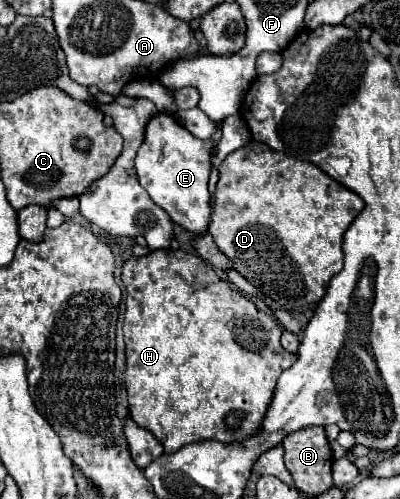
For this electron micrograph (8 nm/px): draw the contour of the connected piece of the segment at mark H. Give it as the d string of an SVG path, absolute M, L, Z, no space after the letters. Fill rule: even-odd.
M159 249L143 257L131 257L121 267L121 281L127 291L123 325L127 355L125 387L129 413L139 427L151 431L167 453L207 437L235 441L235 437L255 433L277 377L295 363L295 355L279 343L281 325L265 311L259 311L231 283L223 281L203 259L181 249Z

